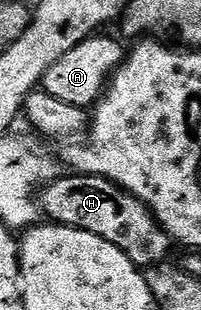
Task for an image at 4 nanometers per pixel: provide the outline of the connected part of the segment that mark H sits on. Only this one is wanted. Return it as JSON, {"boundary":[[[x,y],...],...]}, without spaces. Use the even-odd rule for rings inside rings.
{"boundary":[[[62,174],[40,189],[39,208],[54,225],[63,228],[81,228],[91,236],[103,238],[122,252],[134,268],[147,269],[160,264],[171,247],[168,234],[153,217],[153,211],[139,198],[123,190],[115,182],[98,176]]]}

